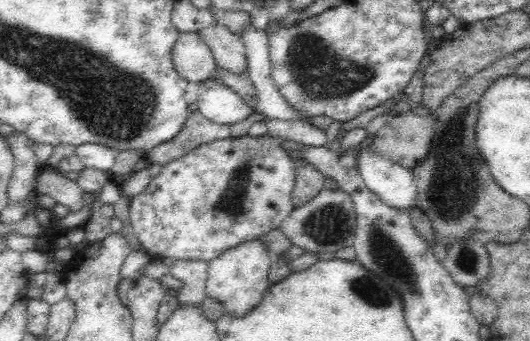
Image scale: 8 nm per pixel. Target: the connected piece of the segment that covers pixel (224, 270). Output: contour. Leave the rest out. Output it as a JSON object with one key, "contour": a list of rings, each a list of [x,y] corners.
{"contour":[[[261,237],[241,242],[239,246],[223,251],[222,255],[209,262],[206,296],[223,303],[225,311],[237,317],[245,315],[257,306],[271,285],[268,275],[273,258],[274,256],[269,252],[268,243]]]}

